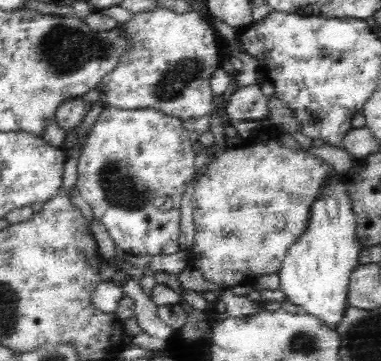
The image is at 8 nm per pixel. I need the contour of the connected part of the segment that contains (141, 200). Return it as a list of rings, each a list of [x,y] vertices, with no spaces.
[[[104,107],[81,149],[77,164],[77,188],[81,197],[92,208],[93,217],[100,221],[109,231],[110,237],[113,238],[114,243],[117,245],[117,249],[122,249],[126,254],[149,255],[150,257],[154,257],[154,255],[172,255],[180,251],[180,243],[178,242],[178,239],[180,239],[180,201],[182,201],[188,182],[196,171],[194,169],[194,156],[196,155],[194,142],[194,135],[183,126],[183,120],[178,119],[176,116],[166,115],[162,111],[148,108],[129,110],[128,108]]]

